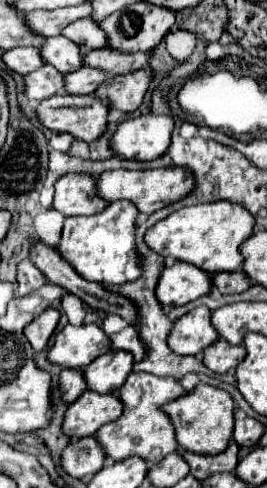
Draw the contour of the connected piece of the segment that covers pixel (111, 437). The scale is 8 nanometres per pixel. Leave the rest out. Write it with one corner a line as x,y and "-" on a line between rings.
131,372
125,386
119,390
119,400
123,402
123,414
119,420
101,426
101,430
95,434
97,442
113,462
121,462
129,456
139,456
147,464
155,464
163,460
167,454
177,450
177,442
175,442
175,430
171,426
171,420
167,420
167,416
159,410
159,406
183,394
185,390
173,378
159,378
153,374

